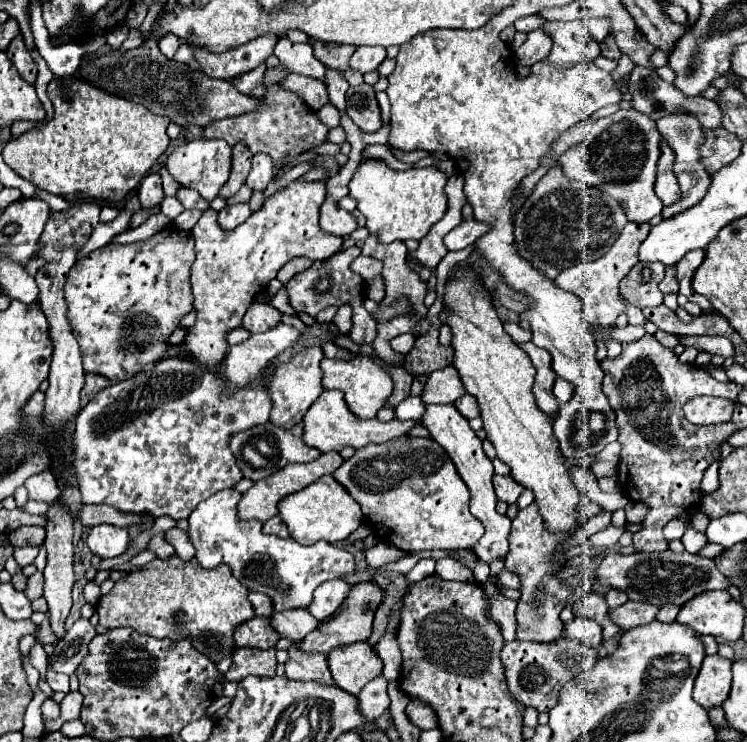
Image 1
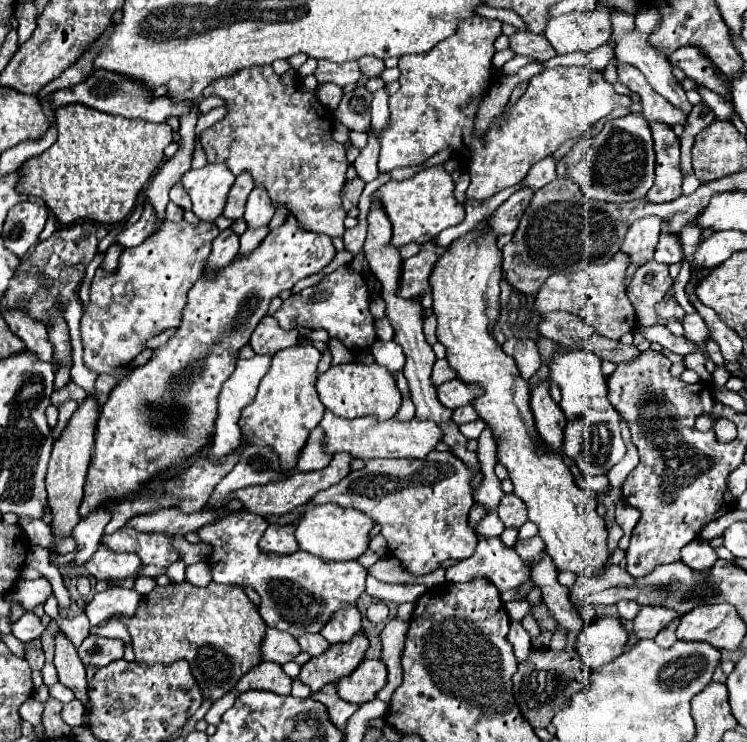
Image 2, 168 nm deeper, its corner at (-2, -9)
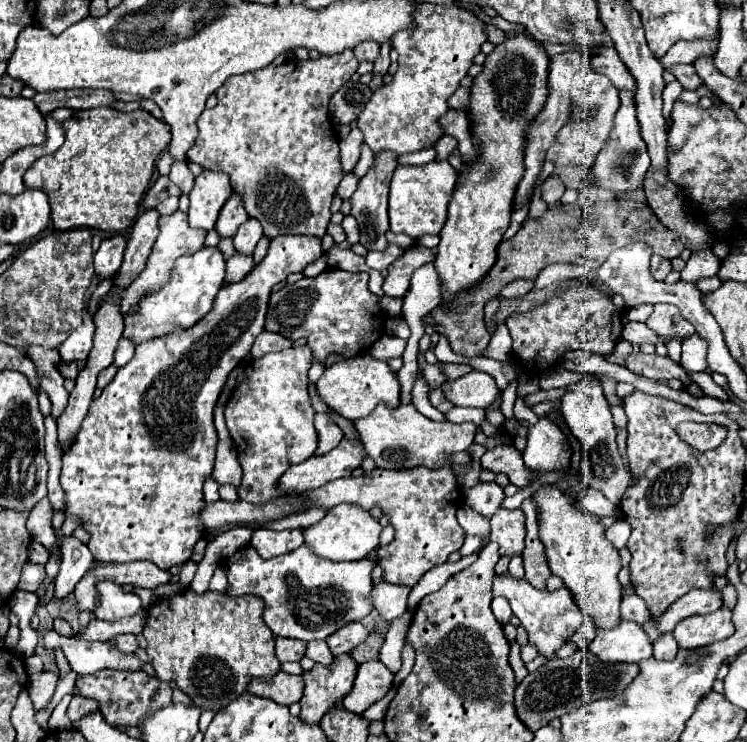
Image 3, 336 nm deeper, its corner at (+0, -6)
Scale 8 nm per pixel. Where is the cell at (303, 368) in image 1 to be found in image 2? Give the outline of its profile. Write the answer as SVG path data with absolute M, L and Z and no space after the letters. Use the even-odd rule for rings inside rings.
M310 343L294 345L276 353L268 373L260 381L254 401L242 409L242 417L238 419L244 441L250 445L270 447L280 457L282 473L294 469L302 445L306 445L310 431L318 427L324 415L324 405L316 393L318 361L320 351Z

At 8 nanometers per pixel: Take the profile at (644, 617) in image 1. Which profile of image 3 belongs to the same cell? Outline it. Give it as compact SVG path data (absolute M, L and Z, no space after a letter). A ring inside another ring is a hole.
M690 590L678 598L664 614L654 616L652 622L658 632L672 632L674 626L694 614L710 614L722 606L722 592L718 590Z

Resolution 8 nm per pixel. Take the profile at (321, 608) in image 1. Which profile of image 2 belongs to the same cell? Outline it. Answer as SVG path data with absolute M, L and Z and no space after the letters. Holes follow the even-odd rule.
M348 607L338 611L338 615L332 617L332 621L326 623L326 627L320 631L328 643L346 643L350 641L358 631L362 629L362 615L356 607Z

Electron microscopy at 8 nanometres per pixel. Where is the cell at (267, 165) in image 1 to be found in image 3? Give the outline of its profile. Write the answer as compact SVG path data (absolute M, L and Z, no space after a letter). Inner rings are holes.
M248 218L234 236L234 248L242 254L252 254L256 242L262 238L262 226L256 218Z

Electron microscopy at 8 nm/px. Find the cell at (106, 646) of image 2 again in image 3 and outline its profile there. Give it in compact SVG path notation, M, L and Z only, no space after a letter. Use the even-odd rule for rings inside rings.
M118 634L118 636L112 638L112 642L124 654L132 654L138 648L138 642L136 642L136 638L132 634Z

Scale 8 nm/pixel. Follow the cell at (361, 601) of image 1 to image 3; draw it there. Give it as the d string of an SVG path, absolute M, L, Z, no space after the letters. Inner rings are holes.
M340 654L334 656L332 664L316 664L310 672L304 672L302 678L306 686L300 700L300 718L304 718L304 722L320 722L320 718L350 692L356 668L358 664L350 654Z

